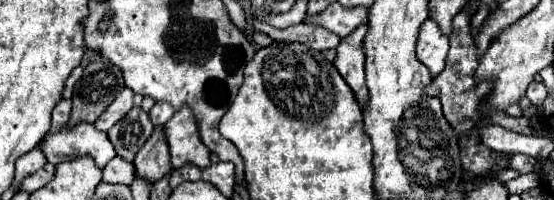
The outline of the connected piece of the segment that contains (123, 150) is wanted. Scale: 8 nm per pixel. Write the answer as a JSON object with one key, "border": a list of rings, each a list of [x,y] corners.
{"border":[[[132,107],[126,117],[122,117],[110,131],[108,137],[116,149],[116,155],[132,161],[136,157],[136,151],[150,139],[154,125],[148,119],[148,113],[144,113],[140,107]]]}

